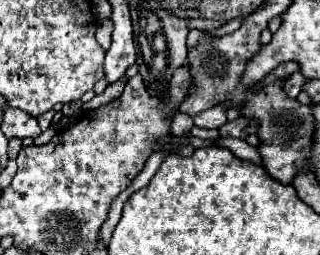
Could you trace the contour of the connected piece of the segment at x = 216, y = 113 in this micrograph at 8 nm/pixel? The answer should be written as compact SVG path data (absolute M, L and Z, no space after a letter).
M211 107L195 117L195 125L205 127L205 129L219 129L225 121L227 121L225 107Z

